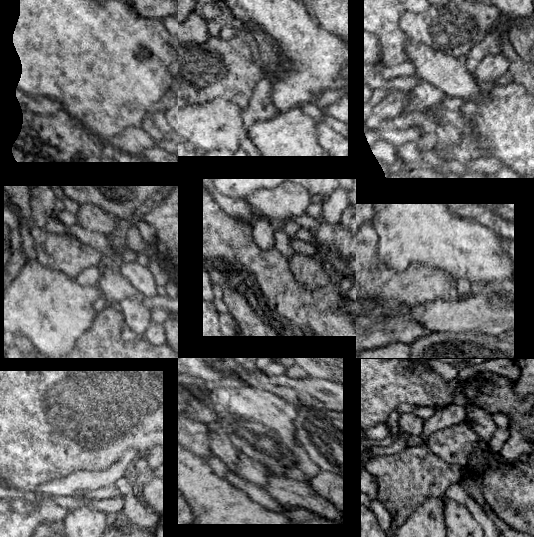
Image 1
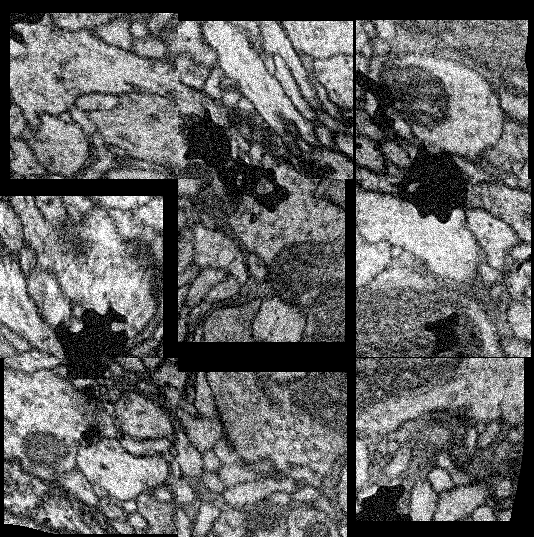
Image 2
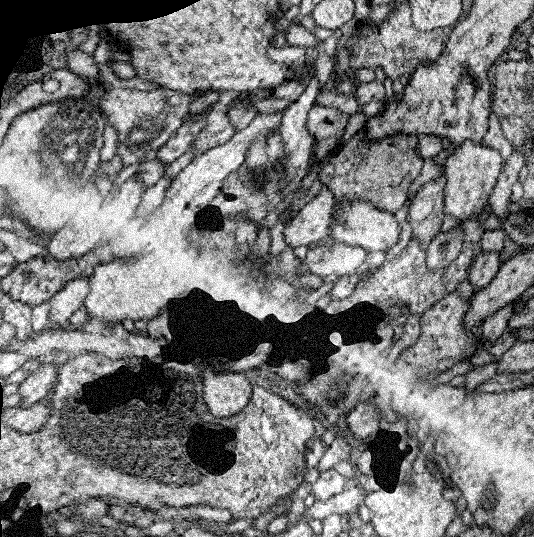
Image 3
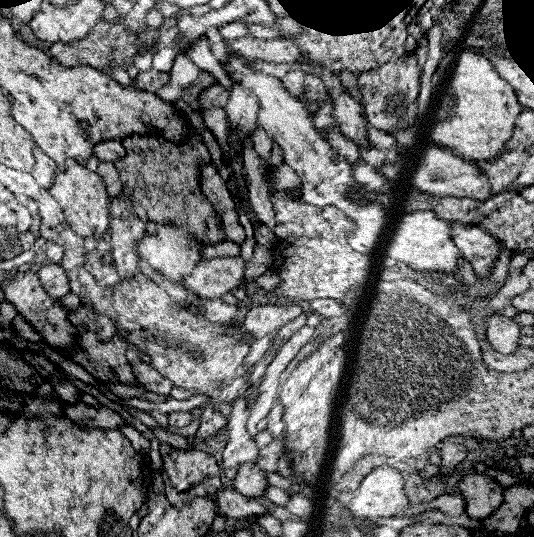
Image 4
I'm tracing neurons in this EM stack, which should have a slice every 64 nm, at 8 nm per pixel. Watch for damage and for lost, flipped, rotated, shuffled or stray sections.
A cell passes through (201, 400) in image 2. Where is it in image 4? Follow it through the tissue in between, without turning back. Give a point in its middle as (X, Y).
(274, 421)

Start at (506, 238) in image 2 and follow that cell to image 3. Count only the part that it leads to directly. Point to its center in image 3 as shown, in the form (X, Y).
(68, 301)

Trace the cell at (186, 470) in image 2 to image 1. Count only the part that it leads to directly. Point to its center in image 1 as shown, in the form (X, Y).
(140, 277)

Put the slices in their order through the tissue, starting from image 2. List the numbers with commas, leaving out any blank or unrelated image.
2, 4, 3, 1

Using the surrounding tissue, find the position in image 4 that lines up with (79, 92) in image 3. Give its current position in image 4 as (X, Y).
(443, 53)

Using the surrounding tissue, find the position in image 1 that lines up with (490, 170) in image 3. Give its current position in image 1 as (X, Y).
(270, 143)

